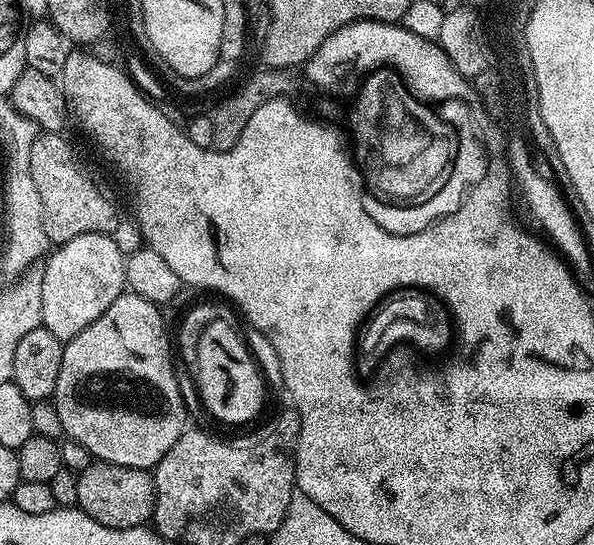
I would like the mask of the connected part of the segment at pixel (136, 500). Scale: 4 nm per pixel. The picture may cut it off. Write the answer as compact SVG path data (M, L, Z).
M93 460L90 467L86 467L78 474L78 499L76 505L90 519L102 523L102 527L111 529L129 529L139 525L147 526L152 520L154 503L156 502L156 479L149 470L138 467L122 467L118 463Z

